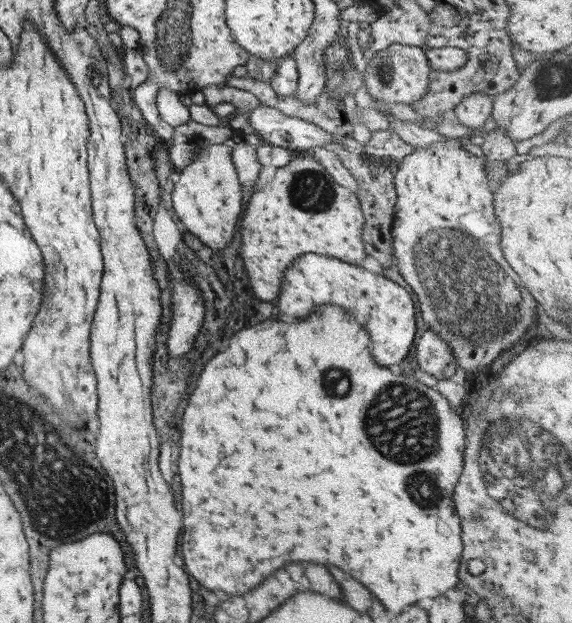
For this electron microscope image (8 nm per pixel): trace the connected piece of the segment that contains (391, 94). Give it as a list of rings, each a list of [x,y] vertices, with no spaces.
[[[391,44],[384,50],[379,49],[375,54],[369,54],[365,83],[373,99],[386,103],[402,102],[413,108],[428,89],[429,75],[432,72],[423,47]]]

